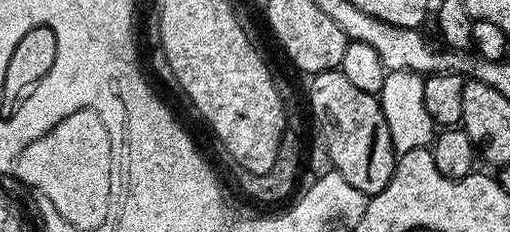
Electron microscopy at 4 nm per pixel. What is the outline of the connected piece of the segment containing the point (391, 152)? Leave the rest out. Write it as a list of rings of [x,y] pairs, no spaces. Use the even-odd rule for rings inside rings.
[[[340,69],[314,75],[308,82],[309,107],[325,138],[325,151],[333,162],[330,163],[332,170],[347,177],[347,182],[355,185],[355,189],[362,191],[366,197],[387,189],[399,152],[393,148],[391,129],[387,129],[387,117],[383,117],[380,98],[363,93],[363,89],[343,77]]]

